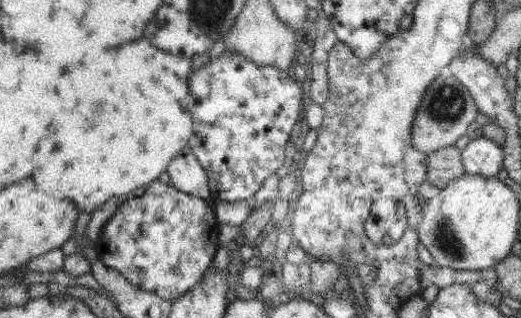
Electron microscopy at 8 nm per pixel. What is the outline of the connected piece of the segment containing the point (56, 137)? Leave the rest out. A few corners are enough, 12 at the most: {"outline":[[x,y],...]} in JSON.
{"outline":[[144,37],[62,68],[32,180],[79,210],[193,136],[192,61]]}

